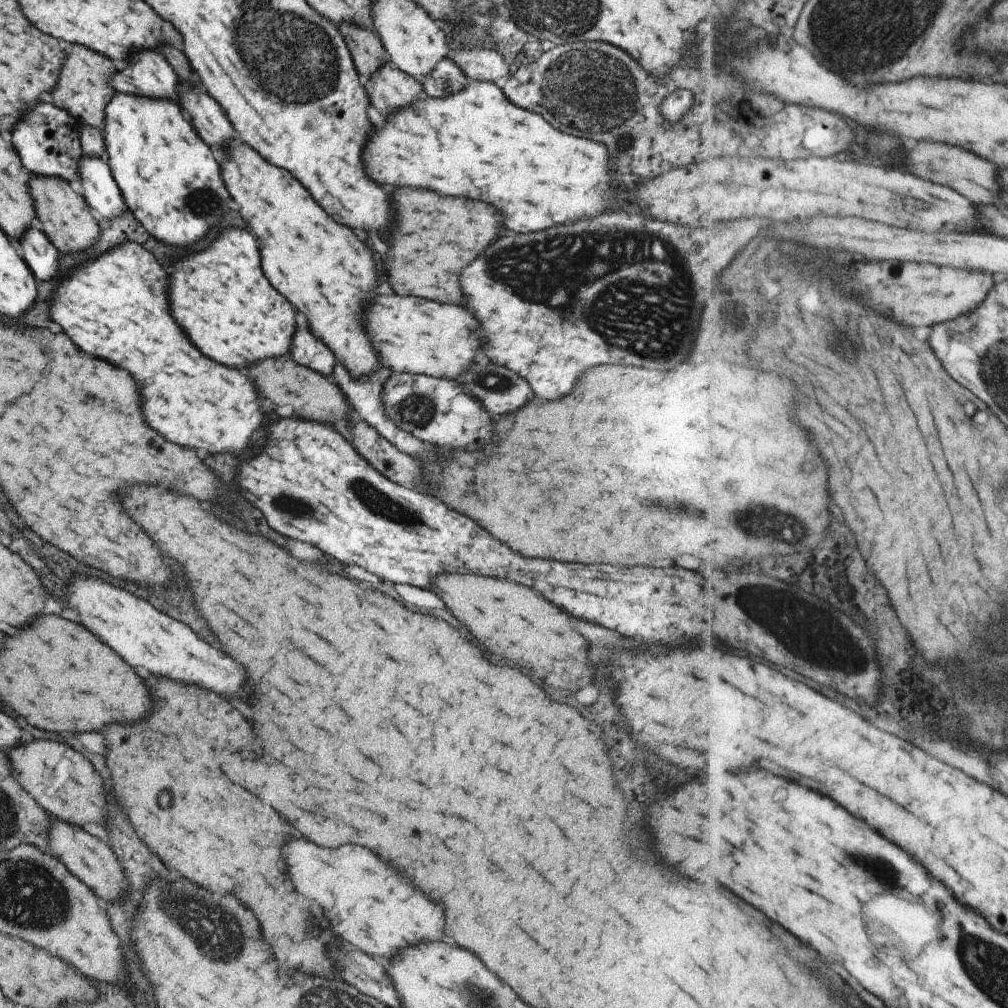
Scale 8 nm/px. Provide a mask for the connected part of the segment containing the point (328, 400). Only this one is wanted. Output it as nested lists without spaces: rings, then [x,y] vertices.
[[[287,355],[259,360],[257,364],[251,364],[246,369],[253,384],[257,382],[255,384],[257,392],[263,398],[267,398],[277,407],[289,404],[293,407],[294,414],[298,419],[329,424],[331,428],[339,432],[342,431],[342,427],[346,429],[347,426],[351,426],[347,416],[350,415],[353,408],[347,402],[347,398],[339,391],[339,388],[331,382],[331,378],[296,364]]]

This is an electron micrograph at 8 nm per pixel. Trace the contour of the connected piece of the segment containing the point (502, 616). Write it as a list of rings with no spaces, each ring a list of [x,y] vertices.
[[[435,576],[431,584],[431,592],[443,600],[449,612],[473,634],[473,638],[485,646],[491,654],[501,654],[505,660],[513,662],[519,668],[535,670],[543,674],[541,680],[554,688],[581,688],[587,686],[589,670],[585,668],[585,640],[569,626],[569,616],[543,600],[531,588],[525,588],[515,582],[497,580],[489,576]]]

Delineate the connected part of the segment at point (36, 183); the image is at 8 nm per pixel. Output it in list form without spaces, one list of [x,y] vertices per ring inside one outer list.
[[[33,176],[29,181],[29,196],[33,198],[35,217],[41,224],[41,232],[61,254],[81,252],[93,248],[99,240],[97,217],[76,188],[61,178]]]

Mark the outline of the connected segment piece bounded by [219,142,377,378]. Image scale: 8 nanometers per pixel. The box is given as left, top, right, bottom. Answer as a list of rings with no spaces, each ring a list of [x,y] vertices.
[[[229,142],[229,146],[223,150],[223,160],[219,168],[231,200],[239,206],[239,216],[257,238],[261,252],[261,270],[267,282],[301,314],[305,314],[309,330],[321,342],[325,342],[325,347],[329,346],[329,350],[333,350],[336,361],[341,362],[341,368],[349,372],[349,378],[373,376],[373,370],[377,368],[377,358],[361,326],[363,300],[367,292],[375,286],[375,264],[367,246],[359,242],[349,228],[331,220],[289,172],[261,160],[261,156],[257,156],[257,152],[253,152],[253,148],[249,148],[247,144]]]

